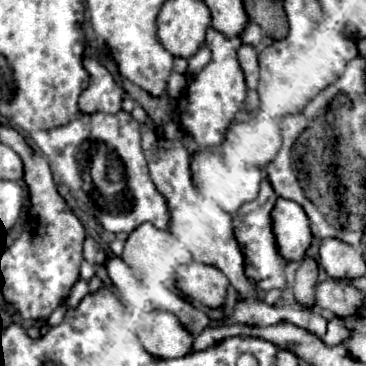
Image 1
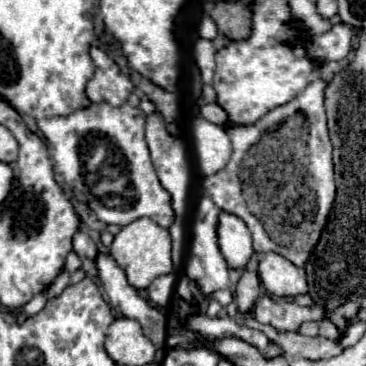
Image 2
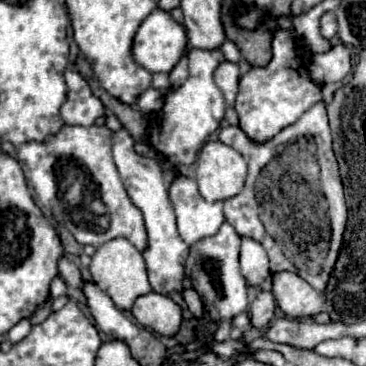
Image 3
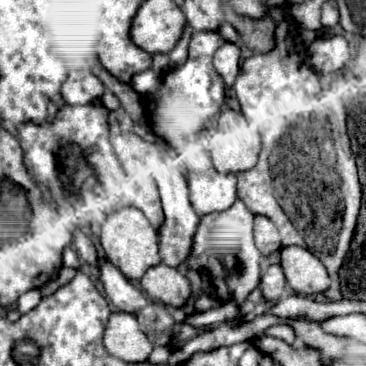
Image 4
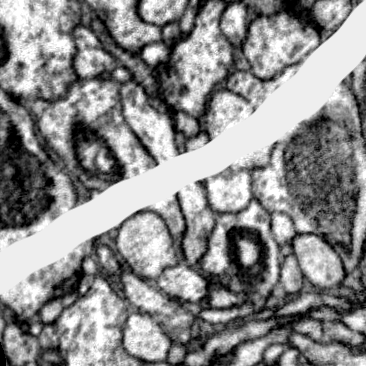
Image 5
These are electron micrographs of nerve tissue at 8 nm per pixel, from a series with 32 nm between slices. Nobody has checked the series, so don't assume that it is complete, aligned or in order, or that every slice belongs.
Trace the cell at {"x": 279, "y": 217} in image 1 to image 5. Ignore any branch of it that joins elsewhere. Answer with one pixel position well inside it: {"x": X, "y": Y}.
{"x": 282, "y": 225}

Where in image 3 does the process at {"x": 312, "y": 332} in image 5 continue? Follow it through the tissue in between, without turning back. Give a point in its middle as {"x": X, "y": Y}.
{"x": 271, "y": 358}

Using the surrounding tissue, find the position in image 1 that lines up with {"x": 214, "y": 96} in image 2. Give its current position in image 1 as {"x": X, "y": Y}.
{"x": 259, "y": 100}

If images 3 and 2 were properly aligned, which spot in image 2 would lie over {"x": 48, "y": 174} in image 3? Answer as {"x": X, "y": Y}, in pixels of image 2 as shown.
{"x": 74, "y": 151}

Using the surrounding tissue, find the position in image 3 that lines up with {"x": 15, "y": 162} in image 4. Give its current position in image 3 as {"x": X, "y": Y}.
{"x": 18, "y": 184}

